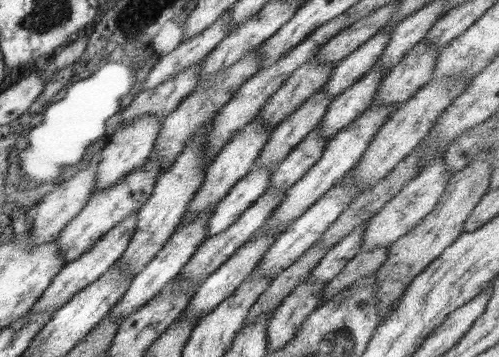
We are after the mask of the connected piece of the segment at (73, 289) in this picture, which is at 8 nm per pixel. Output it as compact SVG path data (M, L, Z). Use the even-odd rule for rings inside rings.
M134 212L132 216L123 220L117 227L109 230L103 236L103 239L99 240L99 243L93 245L93 249L89 250L89 253L85 253L85 255L81 255L81 257L71 261L71 263L65 264L64 268L53 278L53 282L46 288L43 296L31 308L31 315L55 313L61 305L73 299L83 288L87 288L89 284L97 282L125 253L125 249L129 246L131 237L133 237L135 232L136 220L137 213Z

